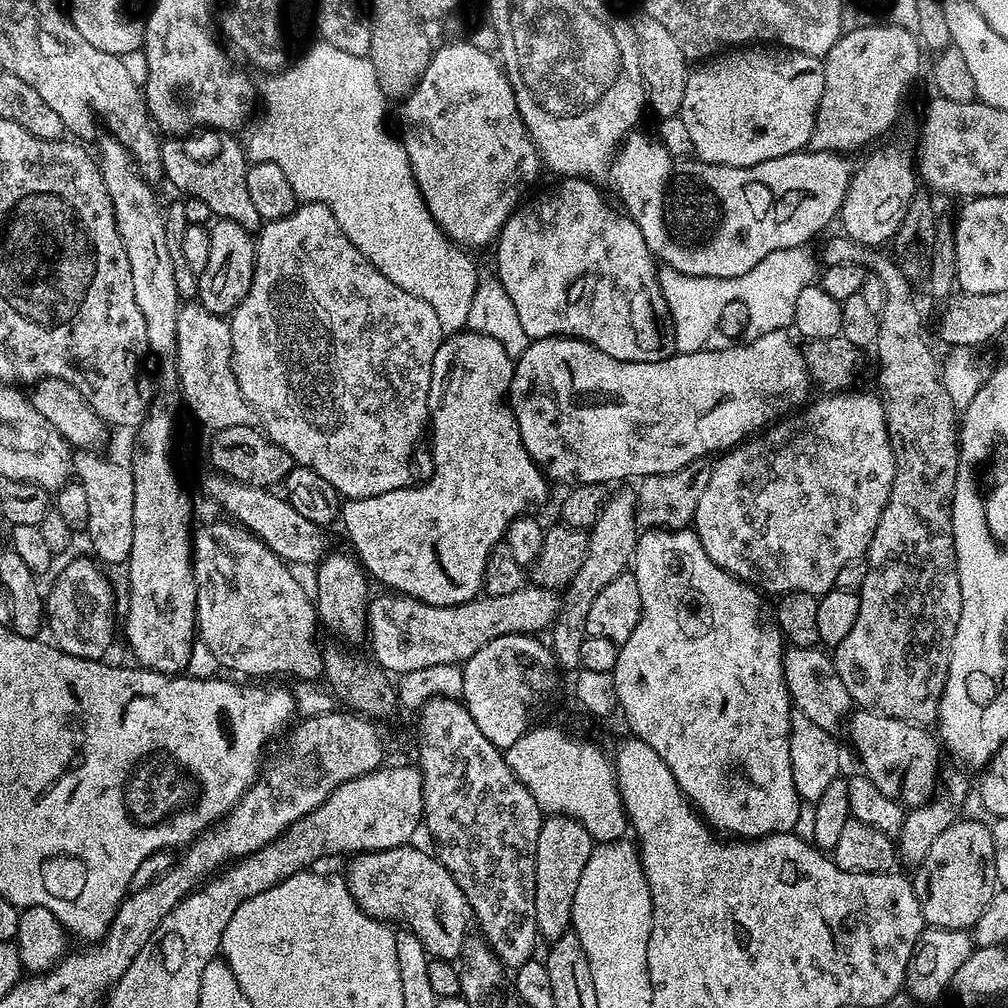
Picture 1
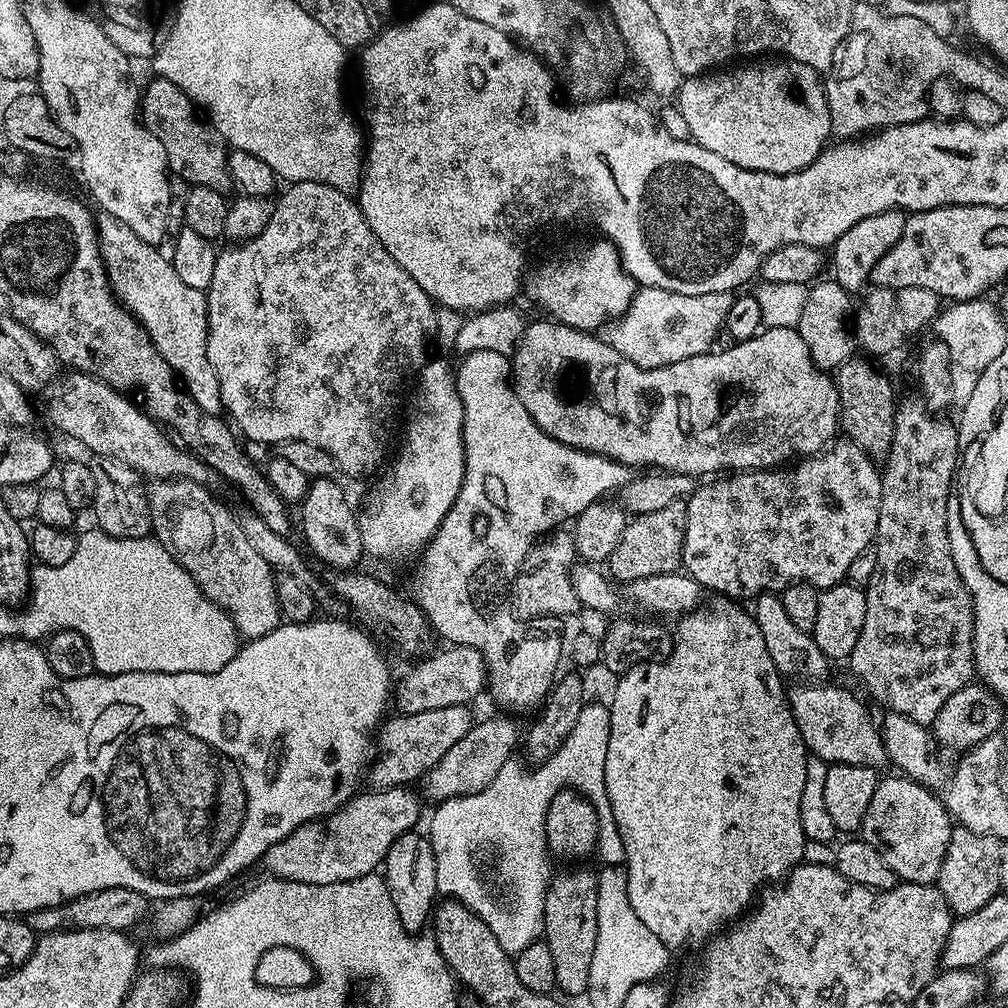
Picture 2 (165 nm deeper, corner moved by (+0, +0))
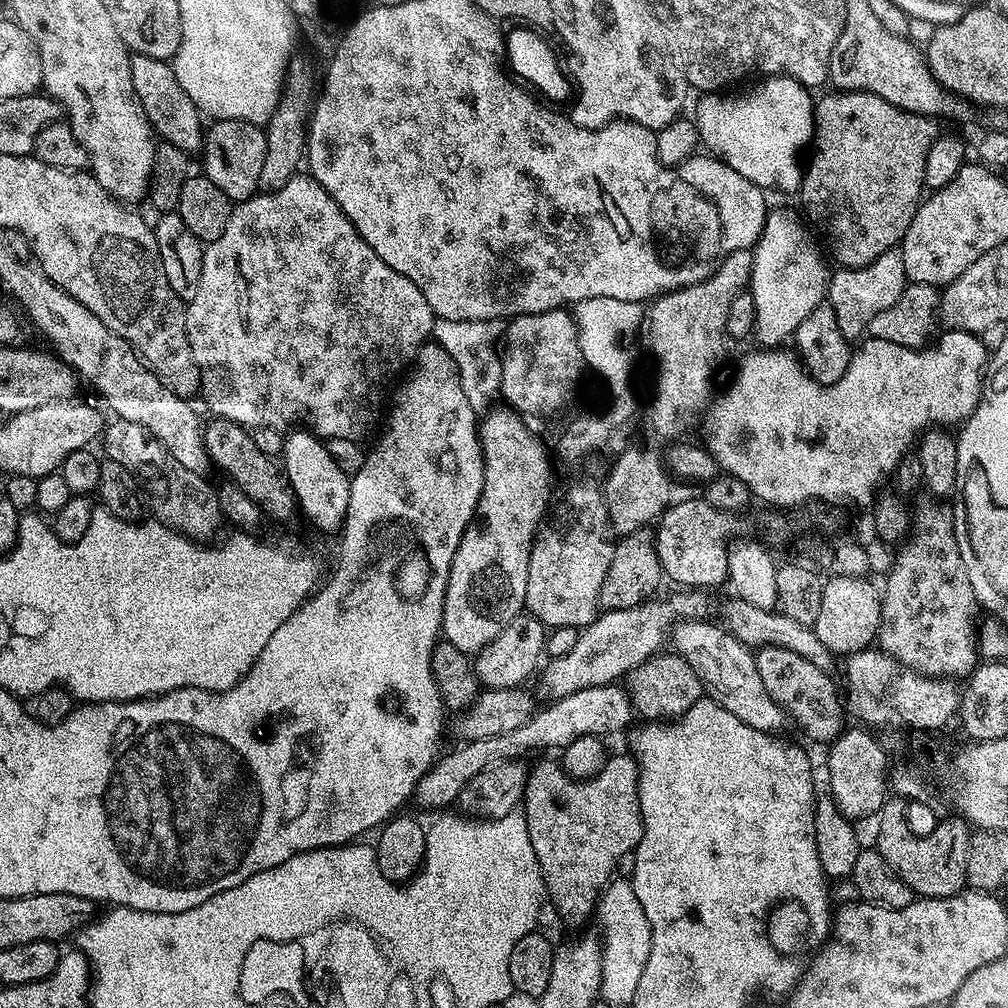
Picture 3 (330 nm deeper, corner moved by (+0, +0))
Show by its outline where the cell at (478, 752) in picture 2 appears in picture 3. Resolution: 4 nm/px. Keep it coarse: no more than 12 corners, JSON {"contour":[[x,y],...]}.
{"contour":[[679,589],[599,613],[550,658],[551,699],[615,683],[657,655],[709,596]]}

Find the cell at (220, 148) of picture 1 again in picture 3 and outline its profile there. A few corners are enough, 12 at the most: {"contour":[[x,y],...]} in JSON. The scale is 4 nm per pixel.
{"contour":[[136,54],[136,97],[161,141],[186,153],[206,124],[167,60]]}

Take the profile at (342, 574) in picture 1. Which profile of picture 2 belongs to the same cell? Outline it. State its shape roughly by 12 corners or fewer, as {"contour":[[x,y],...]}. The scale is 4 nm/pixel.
{"contour":[[330,480],[298,505],[308,548],[332,570],[365,555],[357,511]]}

